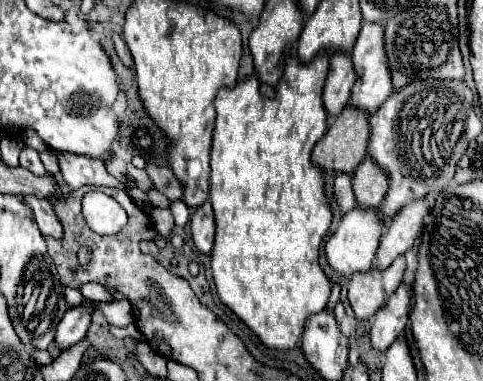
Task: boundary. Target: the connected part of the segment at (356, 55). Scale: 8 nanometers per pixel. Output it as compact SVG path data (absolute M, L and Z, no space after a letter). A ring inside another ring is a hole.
M364 22L360 36L358 36L354 50L352 50L352 64L354 64L354 72L356 72L356 82L354 82L354 88L350 94L350 104L352 104L352 108L366 112L368 116L372 116L392 94L392 82L388 78L388 64L384 62L382 36L384 36L384 32L382 32L380 22L376 22L376 24Z

